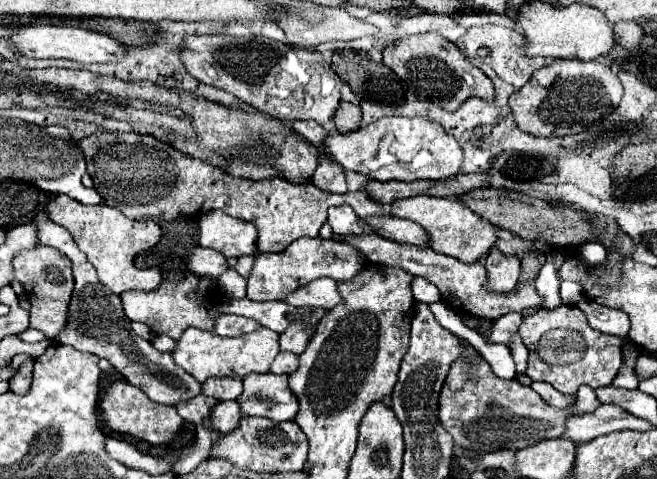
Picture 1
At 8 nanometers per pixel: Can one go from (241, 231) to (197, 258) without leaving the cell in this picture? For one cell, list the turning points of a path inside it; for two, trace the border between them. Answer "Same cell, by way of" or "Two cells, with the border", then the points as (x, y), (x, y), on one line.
Two cells, with the border (198, 245), (202, 246), (203, 248), (212, 248), (213, 250), (220, 252), (231, 263)

